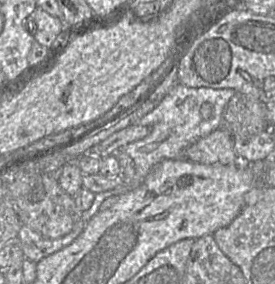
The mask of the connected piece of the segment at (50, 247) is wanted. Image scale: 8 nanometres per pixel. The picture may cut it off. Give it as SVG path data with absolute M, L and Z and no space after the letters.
M78 220L72 230L63 237L49 239L23 225L17 238L26 259L38 263L43 258L70 245L85 229L88 221Z

